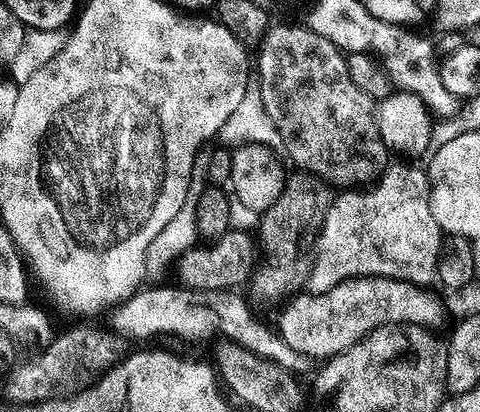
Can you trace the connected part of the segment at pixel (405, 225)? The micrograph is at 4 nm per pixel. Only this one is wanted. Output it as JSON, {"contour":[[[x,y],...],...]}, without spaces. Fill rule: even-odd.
{"contour":[[[406,163],[410,165],[394,165],[391,164],[386,172],[373,182],[369,187],[359,188],[357,191],[342,191],[342,193],[333,198],[330,207],[326,212],[326,216],[321,218],[320,225],[322,230],[317,230],[316,244],[312,249],[312,260],[310,262],[310,271],[306,274],[304,282],[305,288],[312,293],[323,293],[324,291],[332,291],[334,287],[345,281],[350,281],[353,277],[391,277],[393,281],[407,281],[410,285],[420,285],[430,287],[435,284],[438,276],[438,260],[442,254],[442,242],[444,234],[440,223],[436,223],[436,215],[432,215],[432,203],[430,202],[430,178],[425,168],[417,169],[417,164]]]}

